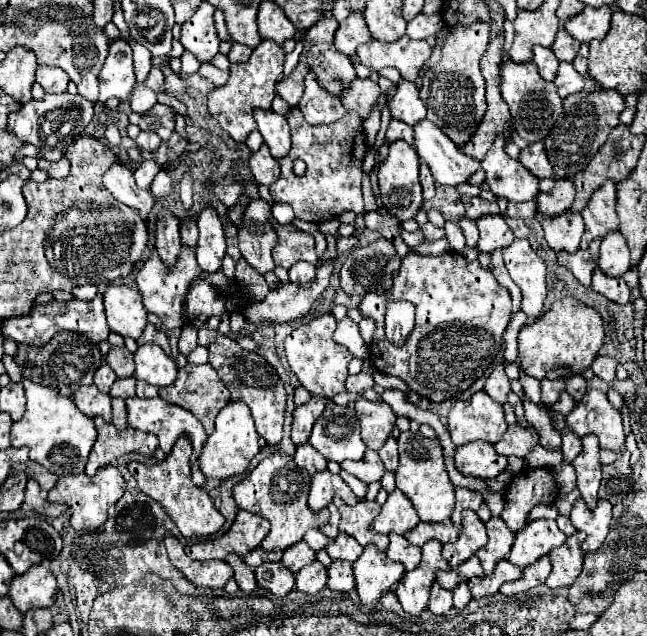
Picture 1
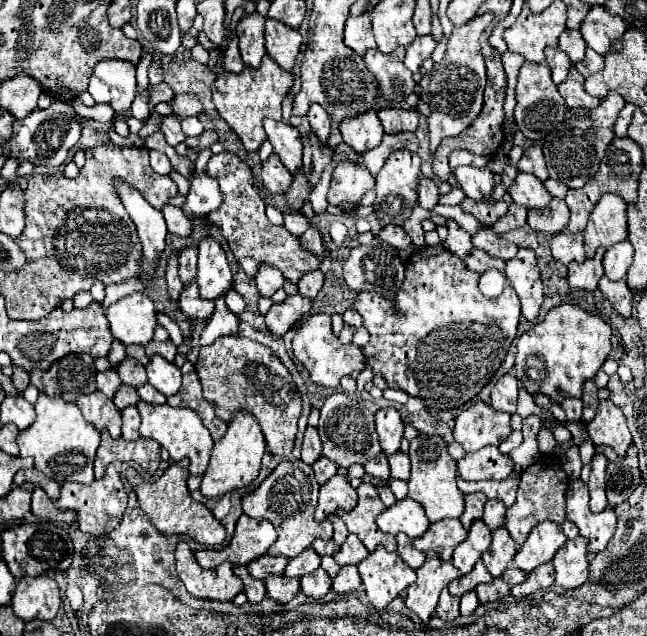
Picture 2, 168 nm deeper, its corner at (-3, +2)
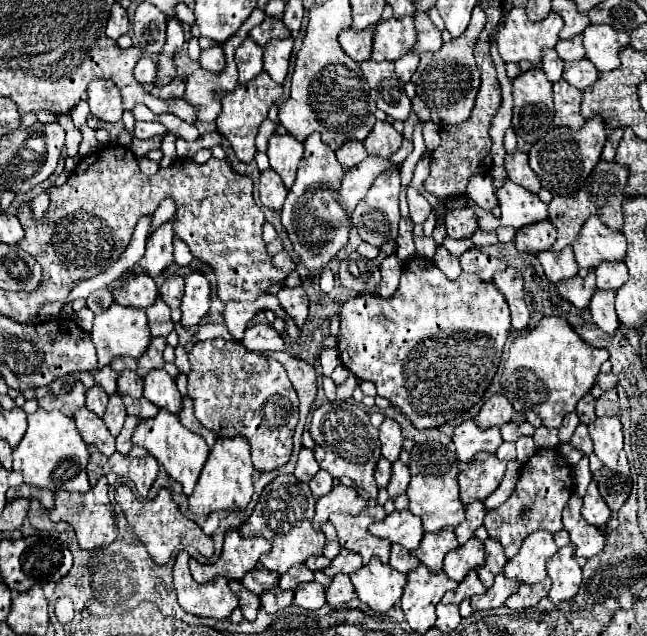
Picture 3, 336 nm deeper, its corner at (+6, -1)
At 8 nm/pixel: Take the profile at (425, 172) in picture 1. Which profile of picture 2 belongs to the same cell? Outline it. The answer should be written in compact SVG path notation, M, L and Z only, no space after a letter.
M423 176L421 182L419 182L419 206L429 210L429 208L433 208L437 204L437 198L439 198L437 184L431 178Z

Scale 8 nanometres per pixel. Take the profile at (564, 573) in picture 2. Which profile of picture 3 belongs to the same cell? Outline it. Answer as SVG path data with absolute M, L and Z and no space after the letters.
M566 545L564 549L558 549L558 553L548 559L546 573L552 579L552 589L548 597L554 603L572 599L578 593L582 581L582 569L576 561L574 547Z

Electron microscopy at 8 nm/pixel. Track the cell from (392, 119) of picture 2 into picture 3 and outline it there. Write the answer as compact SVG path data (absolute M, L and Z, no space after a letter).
M376 121L372 133L364 139L364 147L368 155L376 155L382 159L388 159L392 153L400 149L402 135L386 121Z

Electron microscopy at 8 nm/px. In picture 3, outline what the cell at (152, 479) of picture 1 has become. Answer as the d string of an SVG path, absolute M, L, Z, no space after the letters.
M120 485L116 489L116 503L122 507L122 511L126 515L126 521L130 523L130 527L136 533L136 537L148 549L150 557L158 565L168 563L168 559L172 557L172 553L178 551L178 549L184 549L186 545L192 545L204 557L212 557L214 555L214 541L212 541L212 537L208 537L194 521L186 519L180 513L180 509L174 503L174 499L172 499L172 495L170 495L168 489L160 489L160 493L158 493L156 499L146 501L146 499L138 499L128 485Z

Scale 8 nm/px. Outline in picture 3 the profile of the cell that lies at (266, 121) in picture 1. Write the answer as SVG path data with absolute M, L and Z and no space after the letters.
M272 135L268 141L270 167L282 177L284 187L290 189L304 153L304 145L290 135Z

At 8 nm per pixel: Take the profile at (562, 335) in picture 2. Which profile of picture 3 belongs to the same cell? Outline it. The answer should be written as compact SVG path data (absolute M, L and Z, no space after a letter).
M544 317L530 333L514 339L500 379L502 391L516 411L532 409L540 415L542 425L560 427L564 415L572 413L576 403L592 389L606 359L608 351L586 345L568 321Z

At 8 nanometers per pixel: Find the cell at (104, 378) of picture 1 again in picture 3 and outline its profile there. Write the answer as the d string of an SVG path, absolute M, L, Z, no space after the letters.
M94 385L92 389L86 391L86 407L92 413L96 413L98 417L102 417L104 411L106 411L106 405L108 405L108 395L102 391L102 387Z

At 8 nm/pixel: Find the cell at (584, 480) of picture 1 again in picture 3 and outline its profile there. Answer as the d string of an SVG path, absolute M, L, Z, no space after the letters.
M590 481L588 491L586 491L586 495L584 495L582 517L584 517L590 525L594 525L594 527L598 527L598 529L602 529L602 527L606 525L606 521L610 519L610 509L608 509L606 501L602 499L602 495L598 493L598 487L596 487L594 481Z

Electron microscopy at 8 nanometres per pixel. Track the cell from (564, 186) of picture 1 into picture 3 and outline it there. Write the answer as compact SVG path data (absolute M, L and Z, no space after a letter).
M540 221L516 231L516 249L524 253L548 251L556 241L556 229L550 221Z

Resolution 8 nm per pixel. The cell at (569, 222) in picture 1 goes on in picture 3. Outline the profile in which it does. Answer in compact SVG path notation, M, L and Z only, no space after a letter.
M566 247L560 253L542 251L542 253L538 253L538 259L544 269L546 279L552 283L562 281L562 279L570 279L578 273L578 267L576 267L576 261L572 255L572 247Z

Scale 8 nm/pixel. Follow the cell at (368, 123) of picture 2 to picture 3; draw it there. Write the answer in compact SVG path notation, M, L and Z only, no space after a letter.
M348 141L344 147L340 147L336 151L336 155L338 155L338 161L344 167L344 171L356 167L358 163L362 163L368 157L368 153L360 141Z

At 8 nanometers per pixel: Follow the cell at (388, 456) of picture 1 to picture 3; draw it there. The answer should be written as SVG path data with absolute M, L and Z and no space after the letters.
M402 461L392 463L392 479L390 479L388 487L386 487L390 499L396 499L398 495L406 493L408 483L410 483L410 471L408 471L408 467Z

